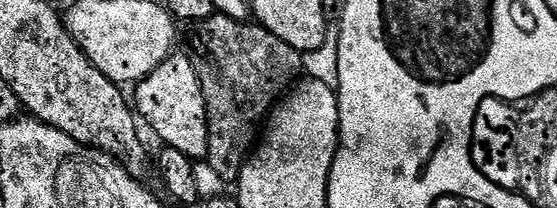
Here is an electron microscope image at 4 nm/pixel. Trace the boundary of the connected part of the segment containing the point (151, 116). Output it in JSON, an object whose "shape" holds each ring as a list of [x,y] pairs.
{"shape":[[[170,54],[166,60],[151,74],[147,74],[135,85],[137,91],[137,104],[135,100],[135,112],[142,121],[149,123],[149,128],[162,141],[164,147],[174,148],[191,158],[207,157],[207,110],[203,102],[203,90],[199,86],[199,78],[193,69],[192,59],[188,55],[177,56]]]}

